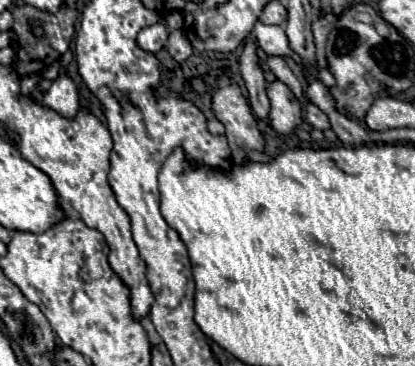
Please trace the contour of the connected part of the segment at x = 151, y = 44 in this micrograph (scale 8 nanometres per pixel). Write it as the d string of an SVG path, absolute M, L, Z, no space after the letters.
M158 22L158 24L152 24L148 28L142 28L140 34L138 34L138 38L136 38L136 44L144 52L156 54L158 50L164 48L166 40L168 40L168 30L166 30L166 26L162 22Z

